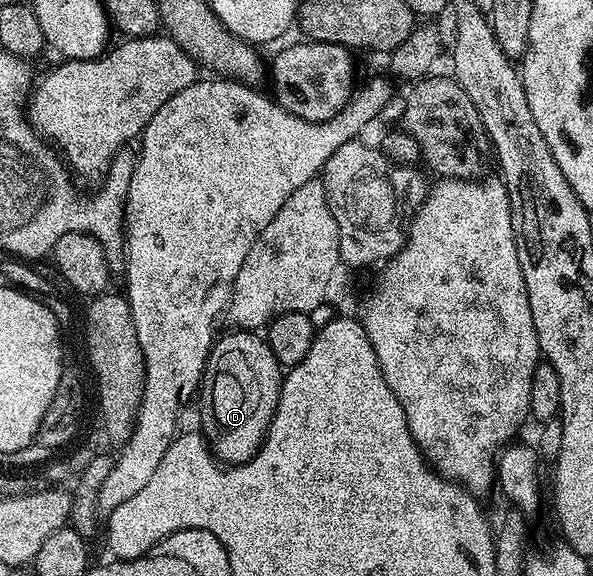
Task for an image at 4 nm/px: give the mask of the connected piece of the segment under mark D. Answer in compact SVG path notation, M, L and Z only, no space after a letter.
M251 330L231 331L235 332L229 333L224 340L223 337L216 339L208 355L207 370L203 373L201 395L198 397L199 420L203 423L202 435L207 437L207 443L220 461L244 464L259 453L260 446L267 439L267 431L277 410L285 372L262 335Z

